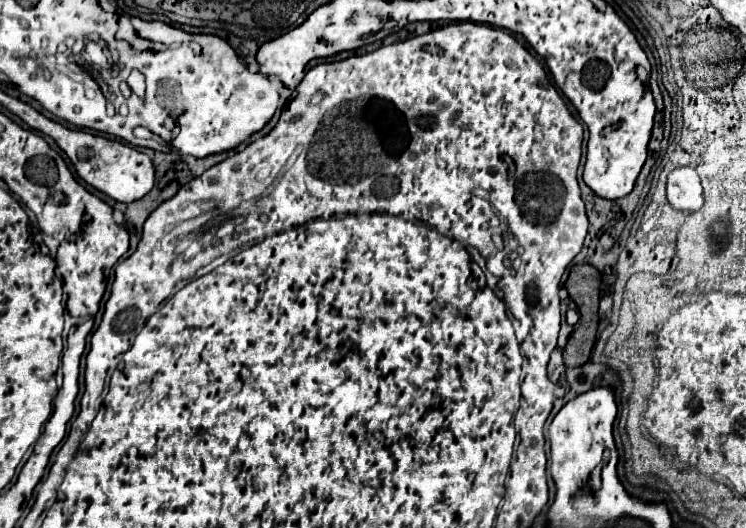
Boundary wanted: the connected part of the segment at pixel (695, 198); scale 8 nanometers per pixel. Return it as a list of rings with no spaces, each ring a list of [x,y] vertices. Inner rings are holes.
[[[689,166],[673,170],[667,180],[667,200],[673,210],[697,212],[705,204],[699,174]]]

